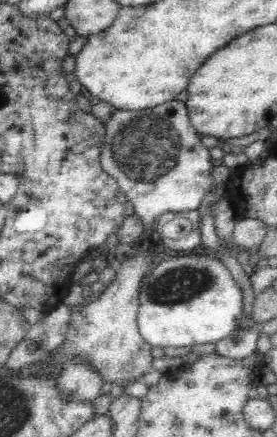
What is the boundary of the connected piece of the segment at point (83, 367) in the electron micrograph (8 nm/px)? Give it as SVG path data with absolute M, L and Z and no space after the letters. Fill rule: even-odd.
M68 361L56 381L63 403L70 401L92 403L101 395L101 387L104 383L97 371L85 361L82 363Z

